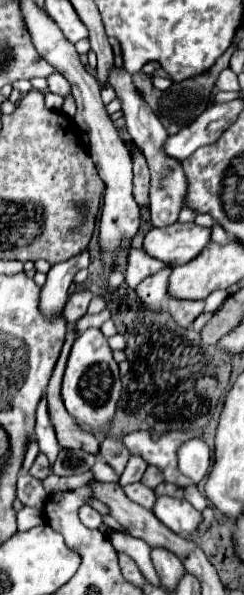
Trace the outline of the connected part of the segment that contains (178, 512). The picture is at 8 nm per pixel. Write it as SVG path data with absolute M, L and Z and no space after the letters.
M159 497L153 513L177 535L191 535L203 523L203 513L185 499Z

